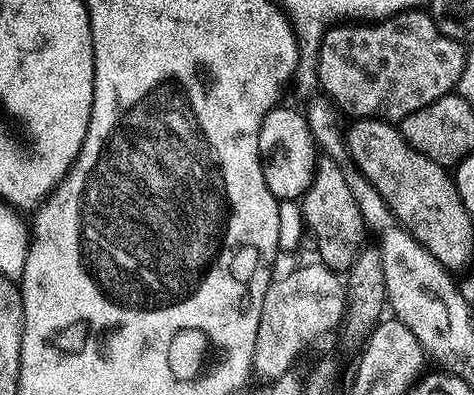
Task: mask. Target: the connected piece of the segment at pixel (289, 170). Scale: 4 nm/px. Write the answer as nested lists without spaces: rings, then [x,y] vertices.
[[[276,106],[261,122],[259,131],[259,161],[265,174],[265,186],[280,200],[299,200],[315,171],[317,145],[311,138],[307,117],[295,108]]]

